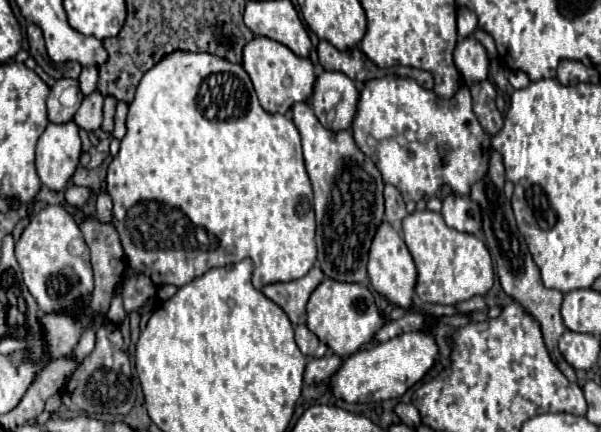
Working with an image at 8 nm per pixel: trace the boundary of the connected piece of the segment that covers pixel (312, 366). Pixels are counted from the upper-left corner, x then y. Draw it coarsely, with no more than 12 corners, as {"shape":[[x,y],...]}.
{"shape":[[338,355],[308,359],[304,383],[322,383],[340,367]]}

